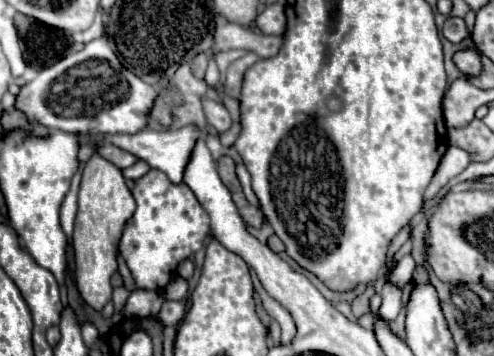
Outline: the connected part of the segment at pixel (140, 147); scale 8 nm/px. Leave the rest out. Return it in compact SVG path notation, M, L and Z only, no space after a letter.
M186 125L182 129L176 129L176 131L154 131L154 129L144 129L132 137L128 135L104 135L112 145L120 147L120 149L126 149L130 153L134 153L138 159L146 161L152 169L160 169L168 175L168 179L172 183L182 183L184 179L184 169L186 165L190 163L190 157L192 157L192 151L194 151L194 145L198 139L206 137L206 131L200 129L198 125Z

